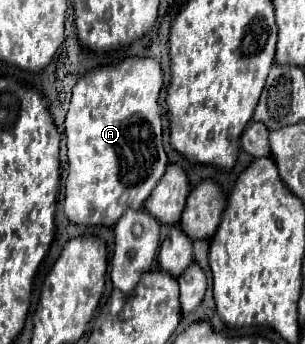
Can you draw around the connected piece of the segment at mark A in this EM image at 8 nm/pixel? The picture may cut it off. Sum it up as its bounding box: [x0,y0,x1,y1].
[64,58,168,226]

